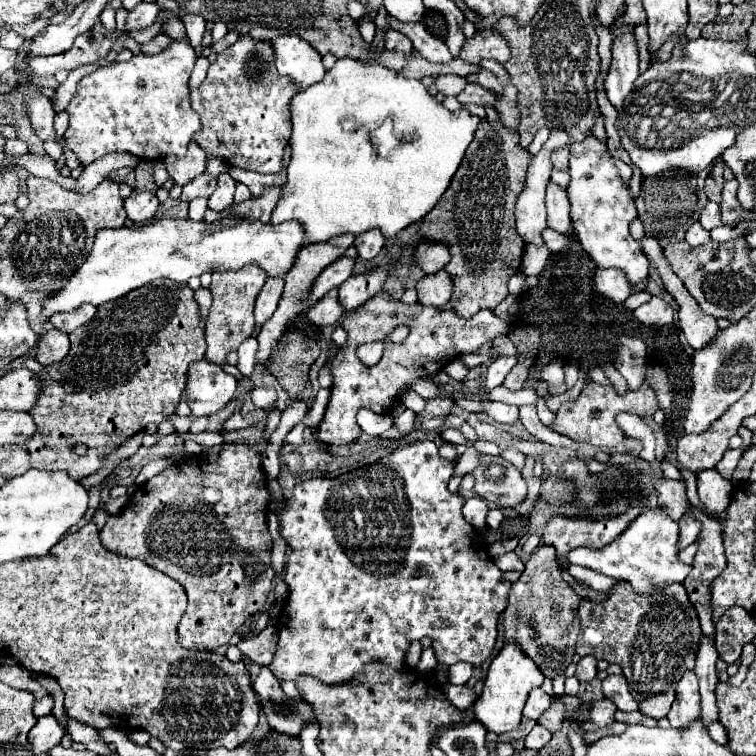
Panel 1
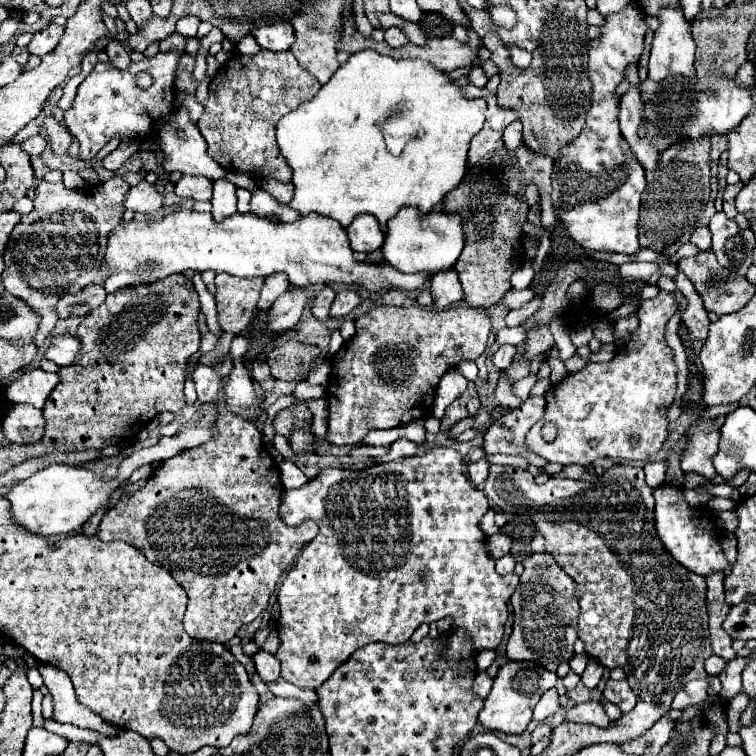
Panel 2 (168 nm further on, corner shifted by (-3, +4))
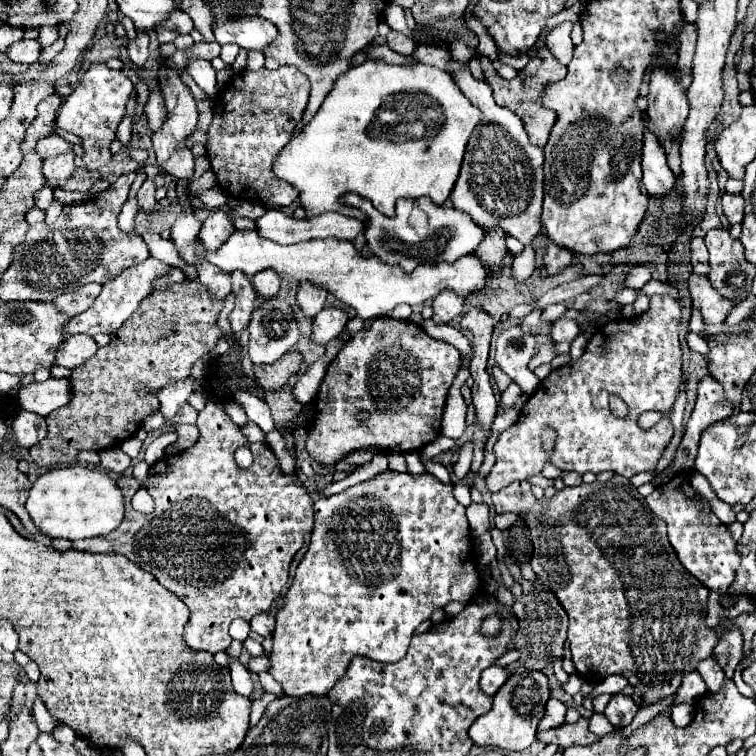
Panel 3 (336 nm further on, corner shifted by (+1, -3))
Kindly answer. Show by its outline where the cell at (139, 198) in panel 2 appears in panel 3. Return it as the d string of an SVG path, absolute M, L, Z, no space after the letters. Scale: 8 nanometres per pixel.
M148 178L148 180L142 184L142 188L138 190L138 206L140 206L140 210L144 210L146 214L154 212L154 208L156 208L154 192L156 192L156 184L154 184L152 178Z

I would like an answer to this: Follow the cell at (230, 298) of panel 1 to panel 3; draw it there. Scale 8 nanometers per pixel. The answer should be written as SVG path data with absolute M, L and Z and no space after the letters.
M232 272L232 292L236 294L236 306L230 314L230 326L232 332L242 332L248 322L250 316L254 312L254 300L256 300L256 292L252 290L252 284L246 280L246 276L242 276L242 272Z

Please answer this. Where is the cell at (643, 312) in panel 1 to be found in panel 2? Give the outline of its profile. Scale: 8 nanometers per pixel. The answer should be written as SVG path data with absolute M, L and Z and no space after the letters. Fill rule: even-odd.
M660 291L654 299L640 305L640 327L634 331L632 341L616 351L610 363L588 363L582 371L552 385L546 393L544 417L526 435L530 451L562 465L588 465L598 457L650 459L668 437L668 419L658 409L670 407L676 393L676 365L664 341L666 323L676 309L674 295ZM546 423L558 427L552 443L546 443L540 433ZM630 435L640 437L636 447L628 443Z

